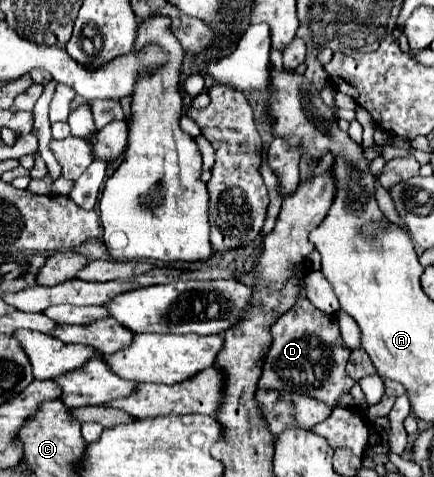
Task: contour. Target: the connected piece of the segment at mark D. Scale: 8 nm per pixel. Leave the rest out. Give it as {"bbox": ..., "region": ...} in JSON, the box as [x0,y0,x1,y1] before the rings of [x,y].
{"bbox":[258,297,358,407],"region":[[[298,297],[294,309],[286,311],[272,325],[272,343],[264,357],[264,367],[262,367],[262,377],[258,381],[258,389],[282,389],[286,393],[306,393],[308,397],[314,397],[330,407],[336,407],[340,397],[346,395],[358,383],[356,379],[348,377],[348,373],[344,369],[348,359],[350,359],[350,349],[344,345],[344,341],[340,337],[338,317],[316,309],[306,297]]]}

